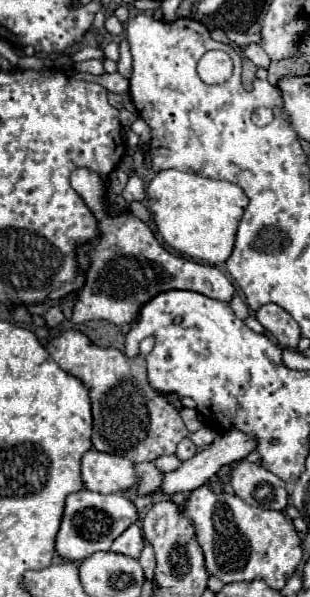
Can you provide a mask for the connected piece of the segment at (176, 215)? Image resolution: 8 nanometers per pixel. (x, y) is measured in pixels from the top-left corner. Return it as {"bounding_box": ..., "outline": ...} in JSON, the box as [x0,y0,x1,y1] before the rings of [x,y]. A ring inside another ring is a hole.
{"bounding_box":[147,168,249,266],"outline":[[[175,168],[161,170],[149,182],[147,198],[149,210],[163,240],[181,254],[213,266],[223,264],[231,256],[241,214],[249,204],[249,198],[245,198],[241,186],[233,182],[213,180]]]}

